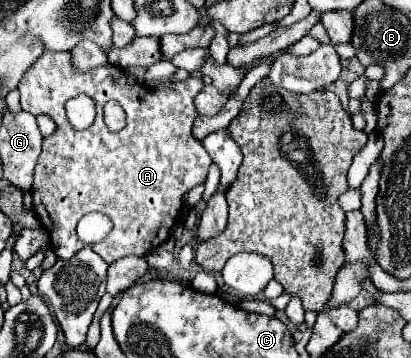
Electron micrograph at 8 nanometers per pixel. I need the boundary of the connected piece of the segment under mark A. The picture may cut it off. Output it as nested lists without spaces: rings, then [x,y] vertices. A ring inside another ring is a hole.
[[[45,52],[27,70],[19,84],[23,110],[27,110],[33,116],[47,114],[57,124],[53,136],[43,138],[43,150],[39,154],[33,174],[31,196],[33,206],[41,204],[47,210],[47,216],[51,220],[51,224],[47,226],[51,250],[59,260],[69,260],[83,248],[83,242],[77,240],[75,228],[81,216],[89,212],[103,212],[113,222],[113,230],[109,232],[109,236],[103,242],[93,244],[93,252],[97,252],[107,264],[129,254],[145,256],[151,248],[161,246],[169,238],[169,232],[181,214],[183,196],[193,186],[205,182],[207,168],[211,166],[211,158],[203,150],[203,144],[191,134],[193,120],[197,118],[193,96],[197,96],[201,88],[201,78],[187,78],[171,86],[171,90],[147,90],[143,84],[135,86],[127,82],[127,74],[123,74],[123,70],[115,68],[113,64],[105,68],[99,66],[95,70],[79,72],[71,64],[71,52]],[[77,94],[87,94],[97,104],[97,118],[93,126],[87,130],[73,130],[65,116],[65,102]],[[109,100],[119,100],[127,114],[127,126],[121,132],[109,132],[109,128],[103,122],[103,106]]]

